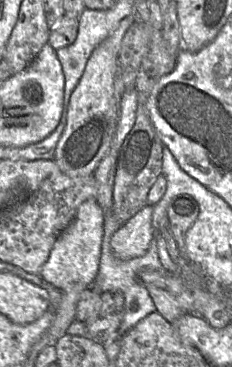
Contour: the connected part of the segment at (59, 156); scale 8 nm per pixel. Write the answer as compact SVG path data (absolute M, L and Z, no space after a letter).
M126 16L113 33L95 48L71 95L67 123L59 138L53 158L59 169L70 177L93 174L111 146L119 121L119 113L113 96L114 77L119 67L118 57L122 40L133 23L133 16Z

